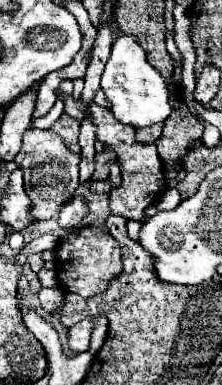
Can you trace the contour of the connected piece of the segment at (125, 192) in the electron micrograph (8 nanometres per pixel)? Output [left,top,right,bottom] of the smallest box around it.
[62,95,166,221]

